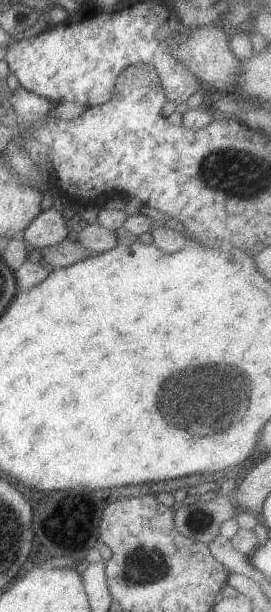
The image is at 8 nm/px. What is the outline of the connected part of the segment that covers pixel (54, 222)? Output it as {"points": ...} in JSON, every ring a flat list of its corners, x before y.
{"points":[[55,207,41,211,21,232,30,248,45,248,62,241,71,230,70,222]]}

